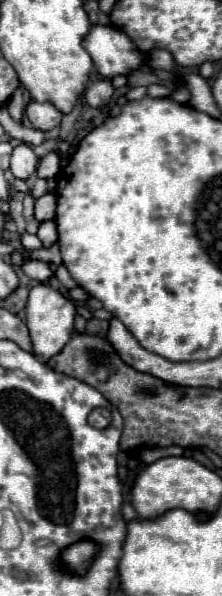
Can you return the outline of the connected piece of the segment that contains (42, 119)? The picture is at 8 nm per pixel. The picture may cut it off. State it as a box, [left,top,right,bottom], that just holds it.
[25,102,61,132]

